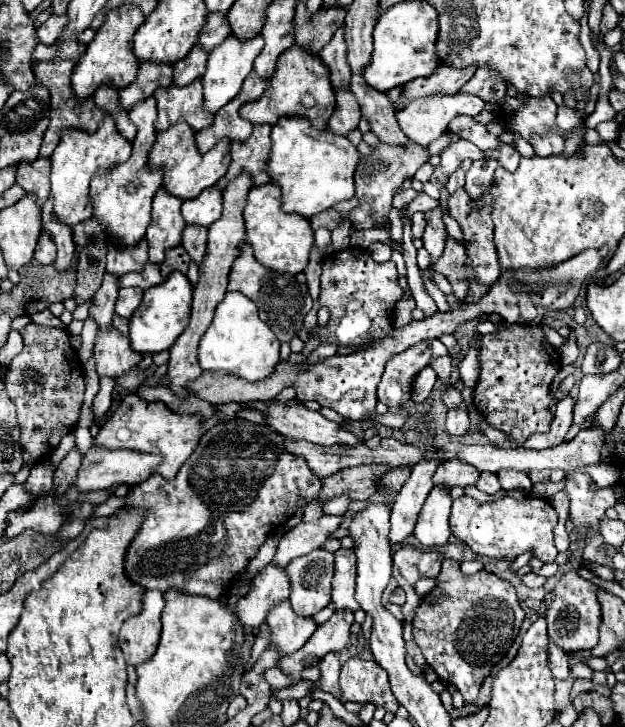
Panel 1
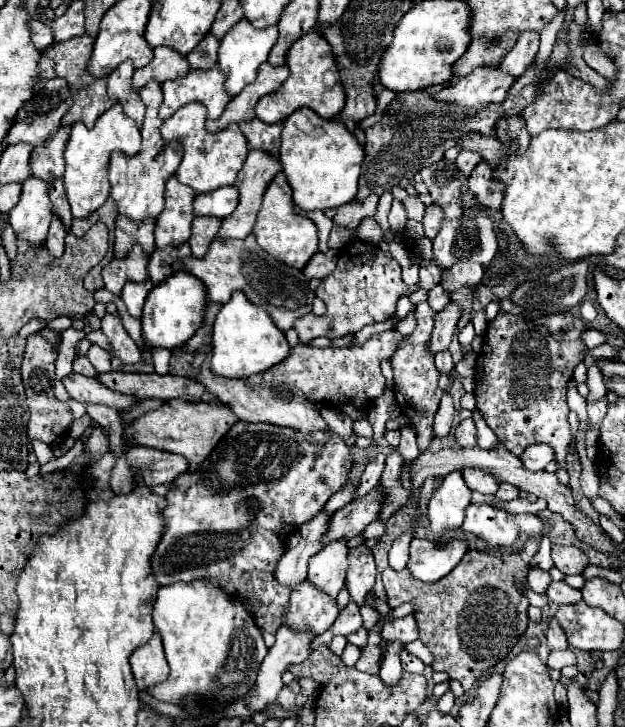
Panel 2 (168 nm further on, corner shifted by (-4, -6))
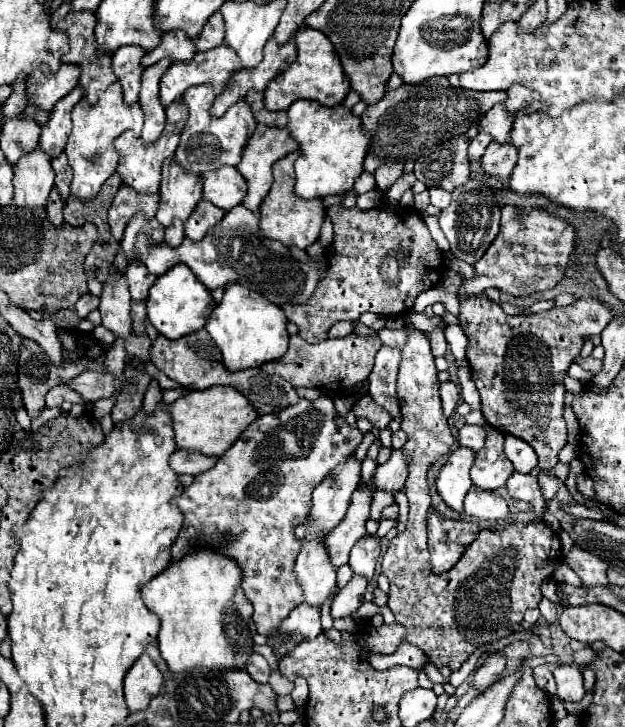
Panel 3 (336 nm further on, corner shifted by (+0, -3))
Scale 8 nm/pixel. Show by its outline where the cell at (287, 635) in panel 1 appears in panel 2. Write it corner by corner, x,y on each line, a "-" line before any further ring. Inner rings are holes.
302,583
298,591
292,591
290,603
284,609
282,625
294,633
308,633
312,639
332,627
338,617
336,601
326,599
322,591
314,591
310,583

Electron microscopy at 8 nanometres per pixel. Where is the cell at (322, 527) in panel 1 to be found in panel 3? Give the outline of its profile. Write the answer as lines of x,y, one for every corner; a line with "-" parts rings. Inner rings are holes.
392,450
392,456
388,458
386,464
378,466
376,476
374,476
374,484
376,490
386,490
390,494
394,494
396,490
404,488
404,480
408,476
408,458
402,450

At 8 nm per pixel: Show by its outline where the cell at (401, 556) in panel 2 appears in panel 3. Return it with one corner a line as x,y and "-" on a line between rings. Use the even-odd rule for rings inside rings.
382,346
376,354
374,370
368,376
370,396
376,400
378,406
386,408
392,414
392,418
400,416
400,404
396,398
398,366
400,366
400,350

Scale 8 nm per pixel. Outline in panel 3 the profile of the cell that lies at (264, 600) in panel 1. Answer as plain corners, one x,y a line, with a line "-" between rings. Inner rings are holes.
352,454
346,462
338,464
334,472
314,488
312,494
312,522
310,530
304,538
304,542
326,536
332,528
338,526
342,516
346,514
346,508
350,504
350,496
356,490
360,482
360,462

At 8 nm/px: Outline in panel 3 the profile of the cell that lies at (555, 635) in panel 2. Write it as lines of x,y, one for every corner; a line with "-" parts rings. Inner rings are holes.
542,598
542,602
540,602
538,610
542,612
542,616
544,616
546,620
550,620
550,622
554,622
554,620
556,620
556,612
558,612
558,606
556,606
554,602
550,602
548,598

